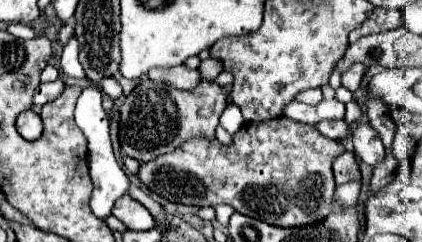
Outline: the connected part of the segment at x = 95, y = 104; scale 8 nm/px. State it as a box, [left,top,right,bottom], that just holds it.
[76,88,130,220]

